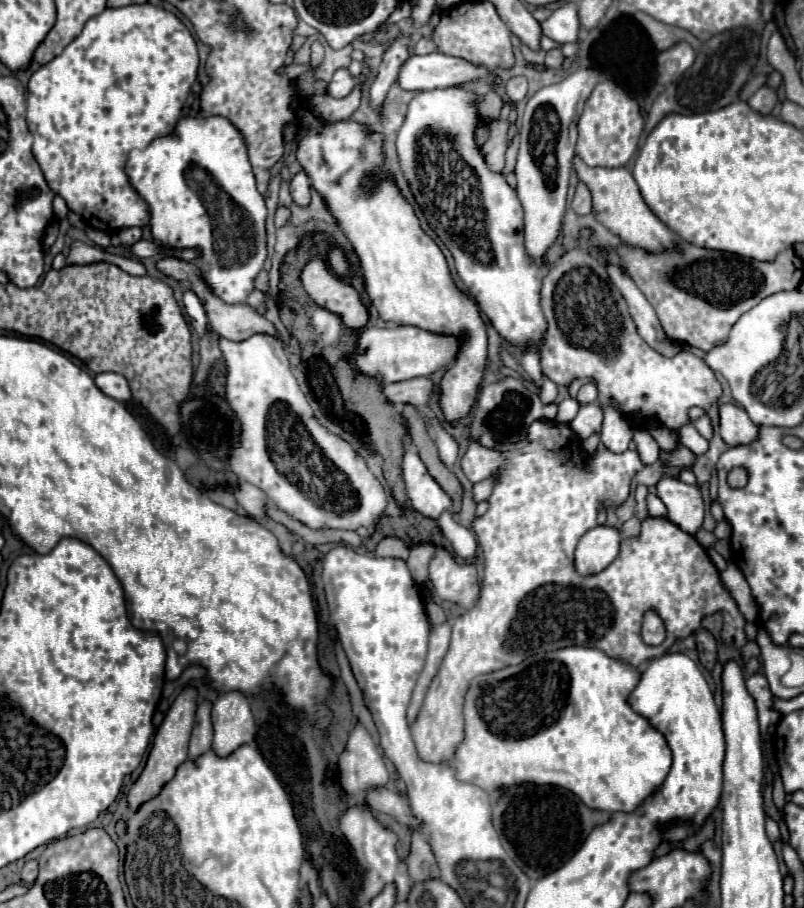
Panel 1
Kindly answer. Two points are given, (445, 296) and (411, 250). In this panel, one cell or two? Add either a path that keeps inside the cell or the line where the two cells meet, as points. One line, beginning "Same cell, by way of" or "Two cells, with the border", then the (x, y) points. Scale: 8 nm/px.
Same cell, by way of (430, 272)

